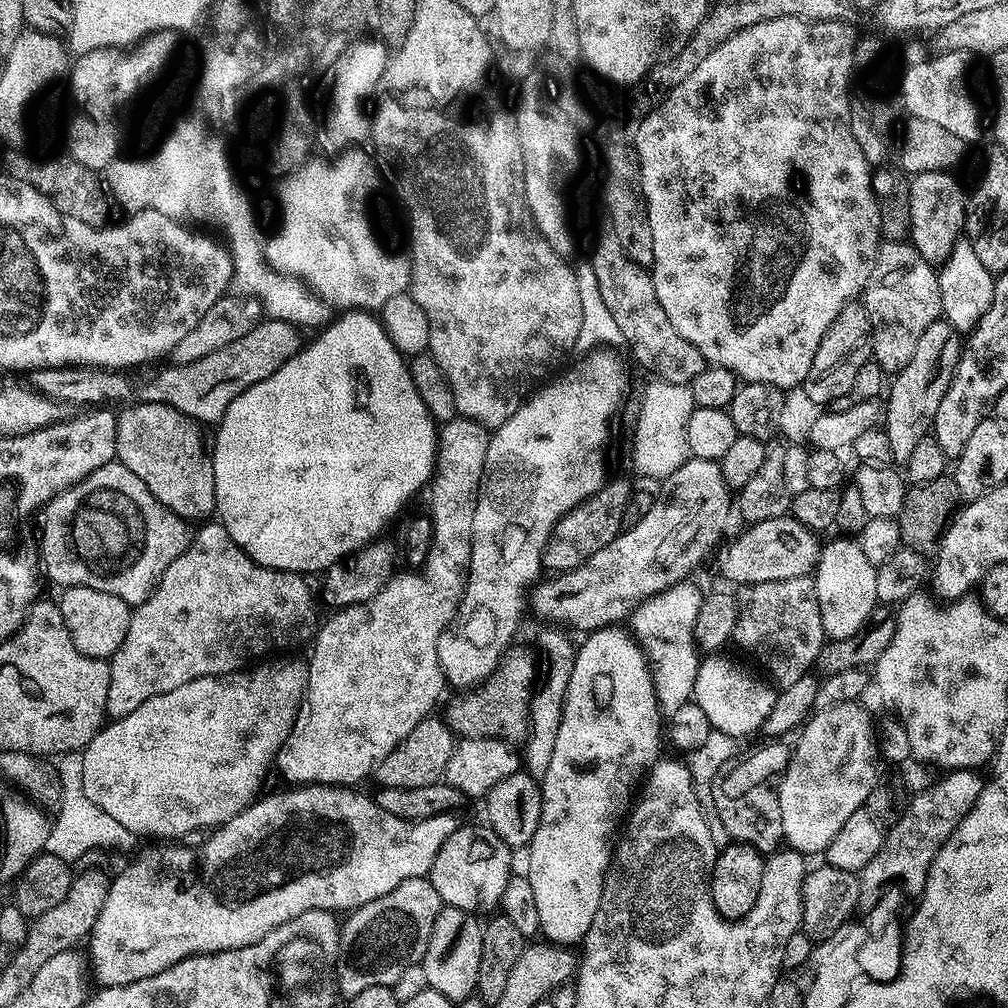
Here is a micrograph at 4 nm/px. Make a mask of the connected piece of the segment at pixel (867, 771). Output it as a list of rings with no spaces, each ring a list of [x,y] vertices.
[[[853,702],[821,708],[815,714],[809,715],[795,737],[797,738],[796,748],[794,744],[790,752],[788,769],[778,781],[782,806],[782,830],[784,840],[791,851],[801,854],[823,853],[824,848],[830,846],[830,838],[834,838],[834,834],[842,830],[846,818],[850,818],[850,814],[861,811],[867,805],[870,790],[876,788],[878,749],[874,720],[868,717],[868,712],[862,705],[863,703]]]

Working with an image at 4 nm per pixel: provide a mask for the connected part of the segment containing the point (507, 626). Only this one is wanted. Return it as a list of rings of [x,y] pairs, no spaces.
[[[600,346],[592,351],[596,350],[597,352],[590,353],[585,360],[578,361],[573,368],[566,369],[557,380],[549,379],[543,386],[537,387],[529,395],[528,399],[520,405],[518,411],[501,428],[495,429],[489,435],[484,473],[480,479],[480,489],[476,495],[476,505],[474,506],[472,553],[468,563],[468,579],[464,582],[464,596],[460,599],[460,608],[456,611],[456,619],[449,624],[447,630],[438,638],[438,662],[444,671],[445,681],[451,687],[453,684],[456,690],[467,690],[479,684],[500,664],[506,649],[515,641],[512,639],[515,638],[516,631],[520,628],[520,615],[526,612],[526,591],[533,581],[541,575],[539,572],[542,572],[544,547],[550,538],[552,527],[574,506],[578,506],[583,500],[590,498],[606,483],[606,475],[604,476],[604,447],[608,444],[608,427],[611,426],[612,419],[615,418],[616,411],[619,410],[620,403],[623,402],[624,395],[628,392],[628,368],[624,365],[624,360],[618,353],[611,352],[611,347]]]

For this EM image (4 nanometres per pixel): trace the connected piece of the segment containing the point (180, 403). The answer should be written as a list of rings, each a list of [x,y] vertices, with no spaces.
[[[261,319],[242,338],[221,346],[214,354],[198,358],[198,362],[172,364],[164,368],[144,388],[143,399],[150,404],[174,406],[182,414],[201,425],[215,425],[226,414],[226,406],[238,394],[254,386],[262,378],[270,378],[274,370],[281,368],[302,347],[301,333],[292,324],[281,320]]]

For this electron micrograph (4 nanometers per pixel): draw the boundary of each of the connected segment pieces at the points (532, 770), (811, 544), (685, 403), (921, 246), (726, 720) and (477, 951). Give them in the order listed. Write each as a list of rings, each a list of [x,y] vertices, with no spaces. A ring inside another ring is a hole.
[[[548,630],[540,636],[540,648],[548,659],[548,677],[543,677],[542,685],[532,698],[532,710],[528,715],[530,731],[528,739],[522,744],[522,768],[531,776],[542,778],[550,767],[550,758],[554,758],[554,742],[558,739],[558,726],[564,713],[566,690],[570,686],[570,674],[574,670],[577,645],[568,641],[569,633],[564,630]]]
[[[791,514],[770,518],[766,522],[748,524],[737,540],[728,544],[720,556],[720,572],[735,586],[747,586],[758,582],[778,582],[786,578],[812,576],[820,560],[822,547],[817,533],[798,522]]]
[[[653,379],[651,383],[644,388],[640,413],[636,416],[636,429],[632,432],[632,464],[638,475],[663,482],[667,476],[674,474],[674,470],[678,470],[678,466],[690,459],[686,422],[690,422],[690,414],[696,403],[687,384],[657,379]]]
[[[951,171],[918,172],[908,185],[910,194],[910,242],[922,254],[927,264],[939,266],[954,250],[957,240],[964,232],[966,215],[966,192],[960,189]]]
[[[708,654],[701,659],[700,668],[696,672],[692,700],[702,706],[706,718],[710,718],[713,730],[743,738],[763,729],[766,714],[770,714],[776,701],[777,689],[771,683],[761,680],[751,676],[742,665],[727,660],[724,654]]]
[[[444,906],[441,907],[438,918],[434,918],[434,930],[430,930],[430,946],[426,946],[422,961],[426,970],[426,982],[429,988],[438,990],[438,994],[446,994],[446,998],[453,1002],[467,1000],[476,991],[484,933],[481,921],[476,919],[471,912]]]

